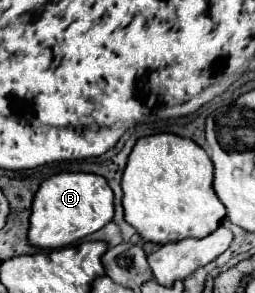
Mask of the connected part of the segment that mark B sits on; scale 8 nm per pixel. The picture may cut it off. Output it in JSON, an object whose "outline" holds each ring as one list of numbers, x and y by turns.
{"outline":[[59,173,41,183,31,213,29,243,41,249,59,249,105,227,113,219,113,191,105,177,93,173]]}

